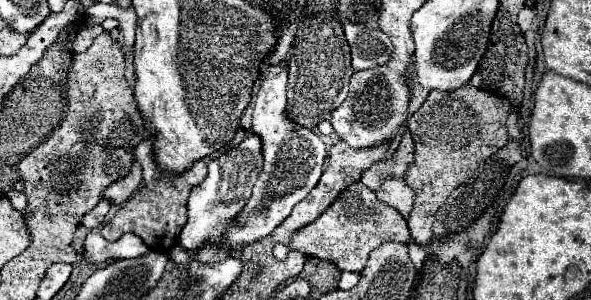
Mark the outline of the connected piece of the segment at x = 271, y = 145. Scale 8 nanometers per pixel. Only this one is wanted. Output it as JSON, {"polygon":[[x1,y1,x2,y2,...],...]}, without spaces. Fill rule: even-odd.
{"polygon":[[272,66,262,74,260,90,252,112,252,132,258,134,258,138,262,140,262,156,264,156,262,172,254,184,254,192,248,204,244,206,234,226,228,228,224,236,226,246,210,246,198,250,196,258,204,264,226,260,232,256,232,250,268,236,292,212,292,208,310,194,310,190,318,184,322,176,326,158,324,142,312,128,304,128,288,120,286,84,288,84,288,72,284,66]]}

